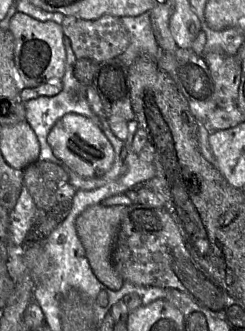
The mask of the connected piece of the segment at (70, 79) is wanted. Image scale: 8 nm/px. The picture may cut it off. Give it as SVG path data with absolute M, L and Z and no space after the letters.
M65 35L64 46L66 51L66 64L65 72L61 79L63 84L62 91L55 96L39 96L37 98L26 101L24 102L24 107L26 110L26 122L34 130L40 143L40 154L38 160L53 162L66 170L66 168L69 167L64 162L56 159L56 156L48 144L47 137L50 130L55 125L55 123L66 114L82 115L86 118L89 118L93 123L97 125L99 125L100 117L91 110L87 98L83 94L82 83L74 76L74 64L77 58L75 57L74 51L71 47L70 40Z

